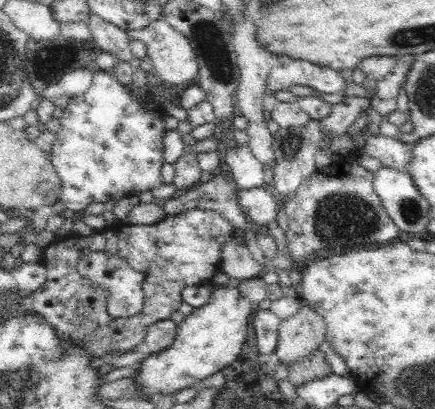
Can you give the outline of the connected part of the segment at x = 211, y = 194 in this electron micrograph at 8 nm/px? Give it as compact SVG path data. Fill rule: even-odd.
M216 174L208 182L200 182L186 190L184 195L161 202L168 216L180 215L189 209L203 209L218 212L226 218L228 225L235 230L268 234L269 229L264 225L252 223L237 202L237 194L232 185Z

